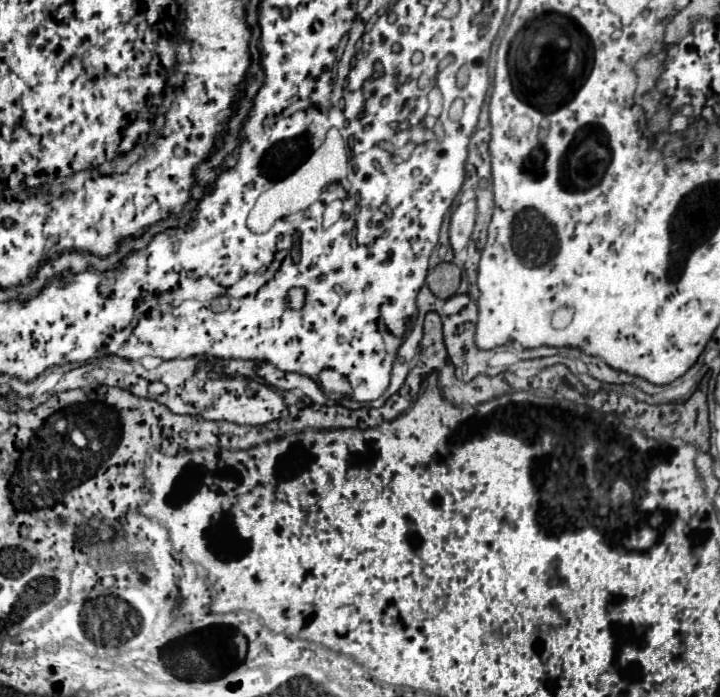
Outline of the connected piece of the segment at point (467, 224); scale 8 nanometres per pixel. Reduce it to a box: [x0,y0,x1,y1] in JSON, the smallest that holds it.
[449,201,477,253]

